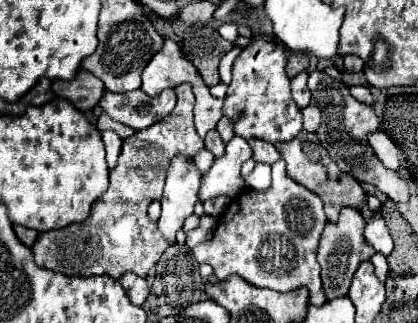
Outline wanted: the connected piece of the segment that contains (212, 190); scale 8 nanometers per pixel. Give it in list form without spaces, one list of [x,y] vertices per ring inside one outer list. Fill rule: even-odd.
[[[233,136],[225,146],[225,154],[215,158],[211,170],[203,177],[199,201],[204,202],[220,195],[235,198],[243,189],[245,191],[246,184],[241,176],[241,166],[251,156],[253,150],[247,144],[247,140]]]

